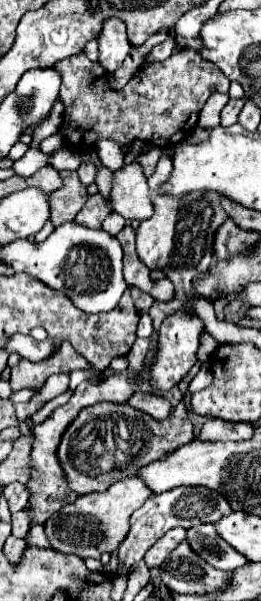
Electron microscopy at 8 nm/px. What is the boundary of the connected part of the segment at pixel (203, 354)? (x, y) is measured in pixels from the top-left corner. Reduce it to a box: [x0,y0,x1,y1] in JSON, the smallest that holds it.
[197,330,219,362]

